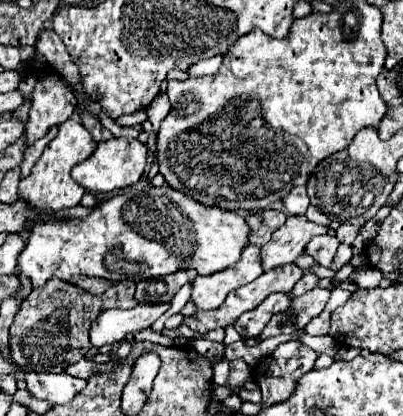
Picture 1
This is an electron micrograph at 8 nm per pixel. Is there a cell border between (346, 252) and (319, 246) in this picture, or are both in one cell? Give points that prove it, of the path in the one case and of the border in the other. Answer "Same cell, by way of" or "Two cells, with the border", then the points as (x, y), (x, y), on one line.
Two cells, with the border (330, 268), (334, 255), (336, 254), (336, 251), (338, 250), (338, 247), (341, 244)

